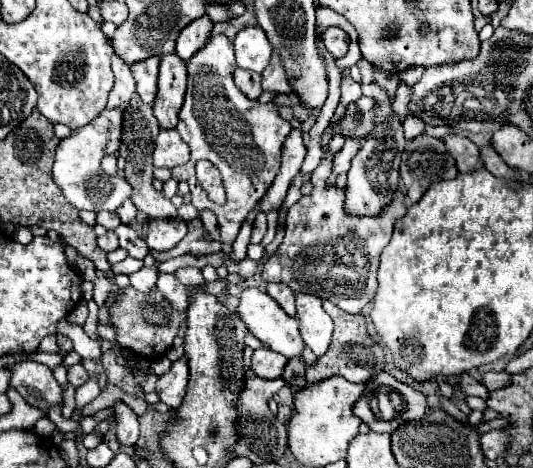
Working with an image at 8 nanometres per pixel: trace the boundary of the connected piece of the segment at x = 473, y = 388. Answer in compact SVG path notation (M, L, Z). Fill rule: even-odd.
M468 372L458 376L458 386L460 386L460 390L464 390L464 394L472 394L472 396L488 398L488 390L486 390L478 380L474 380Z

